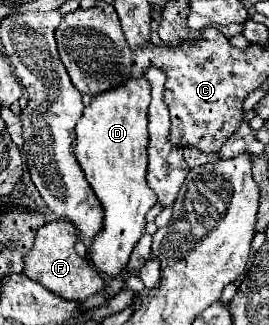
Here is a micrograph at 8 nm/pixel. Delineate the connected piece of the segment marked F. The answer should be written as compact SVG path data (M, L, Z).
M52 220L46 222L38 232L32 250L24 258L24 274L46 286L50 292L66 298L66 300L80 300L84 302L86 298L94 296L96 292L102 292L106 288L104 278L94 270L94 266L86 260L80 258L74 252L74 244L78 240L78 230L72 226L70 220Z

